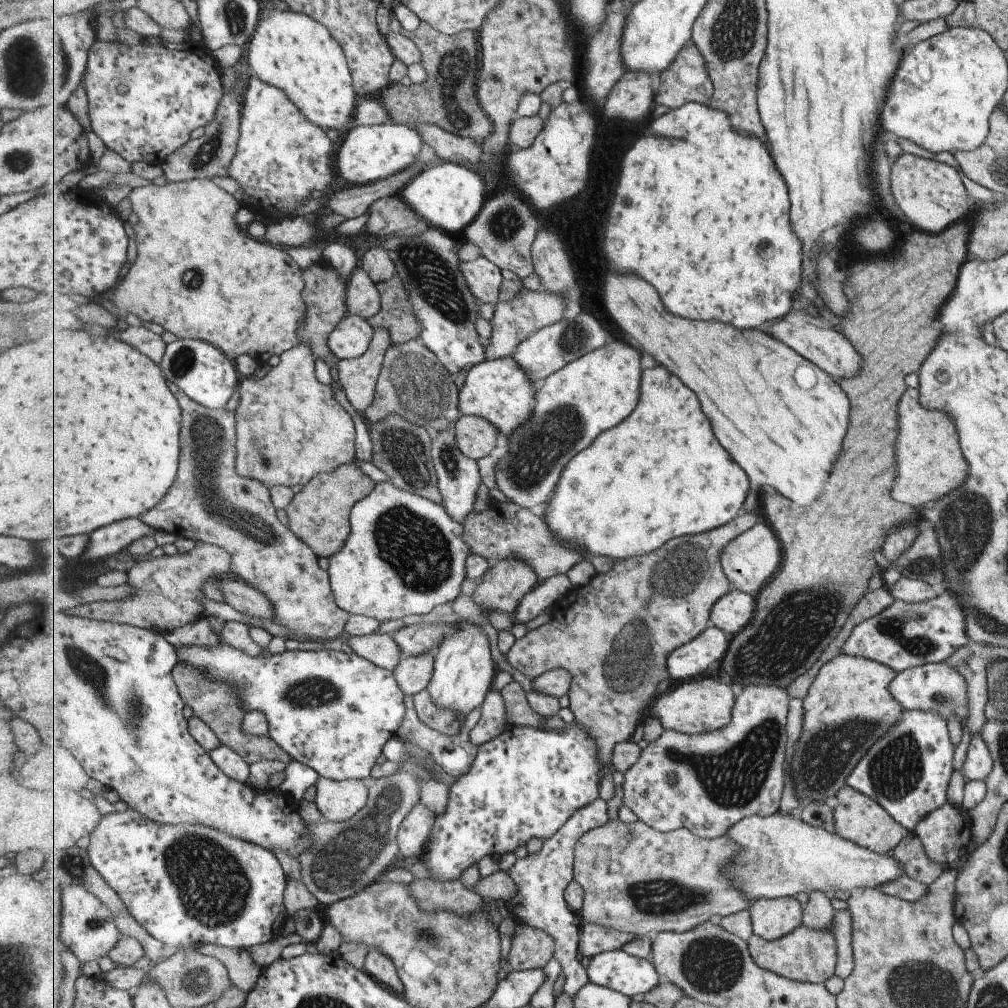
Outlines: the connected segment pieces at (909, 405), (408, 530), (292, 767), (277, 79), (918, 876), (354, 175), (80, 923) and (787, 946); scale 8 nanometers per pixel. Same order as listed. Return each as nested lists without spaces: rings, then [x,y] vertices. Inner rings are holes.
[[[906,388],[897,404],[897,438],[895,438],[895,476],[889,496],[895,502],[918,507],[928,505],[953,488],[961,486],[967,476],[967,462],[961,456],[957,432],[939,410],[927,410],[917,400],[917,388]]]
[[[390,481],[377,482],[375,490],[363,498],[358,505],[354,507],[351,517],[351,534],[345,542],[345,546],[328,557],[331,588],[334,591],[334,598],[339,607],[347,612],[347,614],[363,615],[371,618],[377,618],[379,621],[395,620],[397,618],[405,618],[405,616],[413,616],[413,614],[425,615],[429,614],[431,610],[438,608],[439,606],[448,604],[450,601],[455,600],[461,596],[463,592],[463,582],[467,580],[467,558],[470,557],[469,544],[463,540],[463,534],[465,534],[465,528],[457,520],[451,518],[451,514],[447,512],[443,505],[432,502],[430,499],[424,498],[421,495],[412,494],[410,491],[402,490],[395,486]]]
[[[294,761],[285,768],[285,780],[280,785],[280,790],[286,796],[291,796],[299,802],[305,792],[318,784],[320,775],[307,764]]]
[[[271,4],[249,40],[248,64],[255,76],[284,90],[293,104],[323,130],[343,130],[355,118],[357,90],[346,52],[321,22]]]
[[[909,832],[908,835],[911,836],[905,838],[899,844],[895,859],[904,864],[901,868],[903,868],[905,877],[913,878],[913,880],[917,880],[921,884],[929,885],[935,881],[935,878],[939,877],[943,868],[927,859],[925,850],[923,850],[919,838],[914,833]]]
[[[396,123],[356,126],[347,133],[337,153],[337,168],[343,180],[356,185],[369,185],[385,180],[411,168],[417,164],[419,154],[423,150],[422,134],[415,125],[399,125]]]
[[[70,885],[60,888],[62,892],[62,942],[69,947],[80,962],[100,961],[123,937],[116,926],[114,915],[101,899],[97,899],[83,886]]]
[[[802,925],[795,932],[775,941],[767,941],[755,935],[748,941],[752,958],[763,969],[775,972],[779,976],[803,983],[824,983],[834,976],[837,965],[837,943],[829,930],[811,930]]]

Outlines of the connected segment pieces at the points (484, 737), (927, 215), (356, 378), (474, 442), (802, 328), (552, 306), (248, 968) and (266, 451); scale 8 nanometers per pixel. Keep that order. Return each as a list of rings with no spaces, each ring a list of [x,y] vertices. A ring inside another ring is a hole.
[[[497,671],[492,690],[481,707],[481,720],[471,730],[471,744],[481,747],[483,744],[495,740],[497,736],[501,736],[509,727],[505,700],[501,696],[500,690],[511,680],[512,677],[509,673]]]
[[[900,154],[891,166],[889,174],[891,196],[895,194],[895,204],[905,216],[906,224],[911,229],[925,233],[939,234],[949,226],[962,221],[970,213],[973,202],[963,187],[957,170],[935,160],[927,160]]]
[[[387,328],[375,330],[370,350],[363,357],[339,360],[338,376],[351,406],[364,414],[375,401],[376,389],[384,359],[392,346],[392,336]]]
[[[464,415],[453,428],[457,446],[468,458],[479,461],[489,457],[499,442],[499,426],[479,416]]]
[[[795,310],[795,318],[787,316],[769,327],[767,332],[773,334],[773,338],[787,344],[793,351],[807,358],[823,372],[827,370],[827,374],[831,374],[831,379],[835,381],[839,378],[851,378],[861,368],[861,356],[851,348],[851,344],[839,332],[835,332],[829,326],[819,326],[816,331],[811,328],[811,314],[807,310]]]
[[[523,287],[519,298],[515,300],[501,301],[496,304],[495,317],[491,322],[493,336],[491,341],[486,344],[486,356],[488,360],[499,359],[502,356],[513,357],[518,347],[522,345],[527,338],[543,328],[555,325],[561,321],[567,312],[567,304],[565,300],[568,296],[559,296],[553,292],[547,292],[539,288],[538,291],[532,292]]]
[[[203,943],[196,947],[198,954],[219,958],[229,972],[232,983],[243,992],[251,993],[261,979],[263,970],[247,949],[233,949],[219,944]]]
[[[301,344],[295,349],[284,353],[281,358],[273,363],[273,367],[269,370],[269,374],[267,374],[265,378],[259,378],[259,380],[257,380],[257,378],[245,377],[243,382],[240,383],[239,392],[241,406],[239,406],[239,410],[237,410],[237,414],[239,414],[239,448],[238,458],[236,459],[237,474],[239,474],[239,476],[249,478],[249,480],[259,480],[259,482],[263,482],[263,484],[266,484],[268,487],[276,485],[291,487],[297,486],[297,484],[305,487],[309,482],[313,481],[313,478],[315,478],[317,474],[331,474],[331,472],[335,472],[335,470],[338,470],[341,466],[345,466],[345,464],[356,460],[355,420],[353,420],[351,414],[335,400],[335,394],[333,394],[333,390],[331,390],[330,386],[322,384],[317,380],[317,376],[315,376],[315,354],[313,354],[313,350],[311,350],[309,344]]]

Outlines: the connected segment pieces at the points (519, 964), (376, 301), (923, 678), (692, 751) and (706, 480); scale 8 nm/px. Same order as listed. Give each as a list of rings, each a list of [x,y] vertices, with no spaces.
[[[515,921],[515,932],[508,962],[512,971],[545,969],[555,957],[555,940],[539,928]]]
[[[362,267],[356,268],[349,280],[346,301],[349,314],[367,320],[379,314],[382,297],[369,274]]]
[[[946,661],[925,664],[914,668],[909,668],[895,674],[895,678],[887,686],[891,698],[903,709],[923,710],[923,712],[935,712],[943,720],[947,721],[949,716],[957,716],[961,722],[961,739],[954,747],[952,755],[952,769],[961,770],[961,764],[965,760],[965,752],[969,746],[969,734],[965,728],[965,718],[967,718],[967,692],[965,692],[965,680],[961,674],[957,674]]]
[[[759,684],[744,687],[742,693],[736,697],[735,707],[732,711],[732,720],[720,730],[707,732],[704,734],[689,735],[675,732],[675,730],[665,730],[663,735],[655,742],[648,744],[647,748],[642,750],[641,758],[637,760],[630,770],[624,774],[624,805],[627,806],[637,816],[639,821],[645,822],[648,826],[661,832],[671,832],[676,829],[687,828],[702,838],[720,838],[725,837],[731,826],[737,822],[742,822],[745,818],[751,816],[769,817],[780,811],[784,789],[788,784],[787,776],[787,746],[788,746],[788,718],[790,715],[791,696],[785,688],[777,686],[763,686]]]
[[[657,366],[653,370],[645,370],[641,384],[643,384],[643,402],[639,402],[639,410],[635,410],[635,414],[631,414],[631,418],[627,418],[627,422],[623,422],[623,426],[617,426],[615,430],[607,430],[607,434],[601,434],[599,442],[595,442],[583,454],[577,454],[567,464],[567,470],[563,470],[562,478],[559,480],[558,486],[550,498],[550,502],[546,507],[546,514],[543,517],[557,542],[561,542],[567,548],[573,548],[577,552],[585,550],[585,552],[589,552],[589,555],[609,557],[614,562],[616,560],[627,560],[627,558],[651,554],[662,548],[667,542],[677,538],[677,536],[703,534],[725,526],[725,524],[729,524],[729,522],[732,522],[739,516],[739,510],[744,509],[745,502],[750,497],[751,482],[749,482],[747,472],[731,458],[731,454],[717,440],[717,436],[713,432],[713,426],[711,426],[711,420],[705,416],[697,394],[691,388],[687,388],[665,366]]]

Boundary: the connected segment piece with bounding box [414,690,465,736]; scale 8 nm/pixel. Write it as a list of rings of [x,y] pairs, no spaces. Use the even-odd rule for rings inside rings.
[[[427,690],[415,695],[414,702],[424,726],[428,725],[446,736],[457,736],[461,732],[465,721],[459,718],[459,712],[451,708],[439,708]]]

